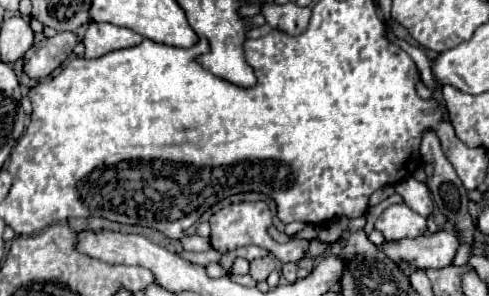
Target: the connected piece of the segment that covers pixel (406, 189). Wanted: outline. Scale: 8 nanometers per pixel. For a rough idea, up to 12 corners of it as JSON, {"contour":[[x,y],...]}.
{"contour":[[405,179],[395,191],[417,213],[429,217],[433,201],[427,185]]}

